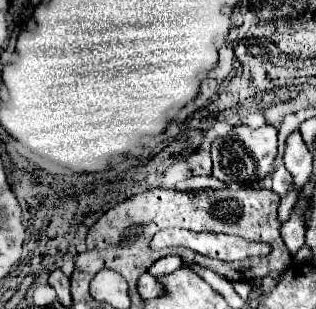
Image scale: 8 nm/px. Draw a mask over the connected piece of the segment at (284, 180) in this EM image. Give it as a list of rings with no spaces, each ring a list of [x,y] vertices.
[[[281,165],[273,171],[273,191],[277,191],[281,197],[287,195],[287,191],[293,187],[293,177],[289,175],[289,171]]]

